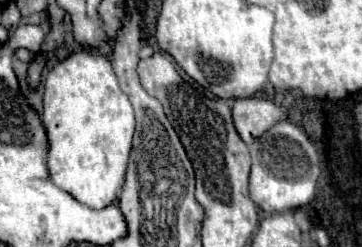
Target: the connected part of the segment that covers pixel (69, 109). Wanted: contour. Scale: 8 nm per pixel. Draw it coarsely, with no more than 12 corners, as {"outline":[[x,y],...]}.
{"outline":[[112,63],[48,71],[42,123],[56,187],[116,201],[134,109]]}

